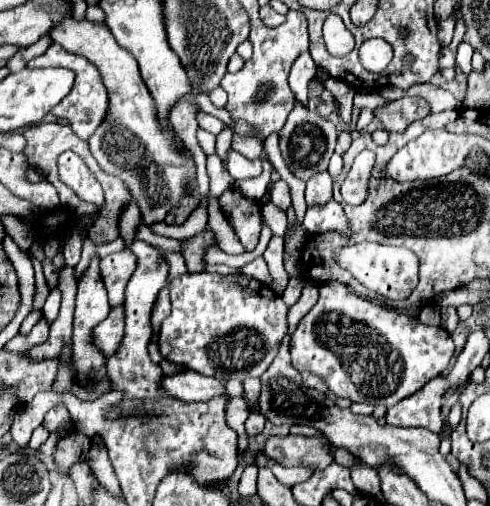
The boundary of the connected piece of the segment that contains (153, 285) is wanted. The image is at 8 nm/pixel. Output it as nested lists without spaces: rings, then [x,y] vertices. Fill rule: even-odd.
[[[136,240],[132,244],[132,250],[134,250],[134,256],[138,262],[136,262],[136,270],[134,270],[134,274],[126,286],[126,336],[124,336],[124,342],[122,342],[118,354],[114,354],[106,360],[106,368],[108,368],[112,388],[120,390],[124,394],[124,406],[126,408],[132,404],[132,400],[152,400],[152,398],[166,396],[160,388],[160,382],[164,376],[163,370],[159,364],[150,359],[146,348],[148,348],[148,342],[152,338],[150,314],[152,314],[152,308],[154,308],[154,302],[156,302],[160,290],[166,284],[168,262],[154,246],[150,246],[142,240]]]

